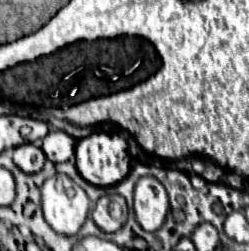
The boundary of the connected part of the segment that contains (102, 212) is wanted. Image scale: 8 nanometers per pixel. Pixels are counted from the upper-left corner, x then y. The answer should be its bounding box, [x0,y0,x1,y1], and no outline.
[91,194,127,232]

